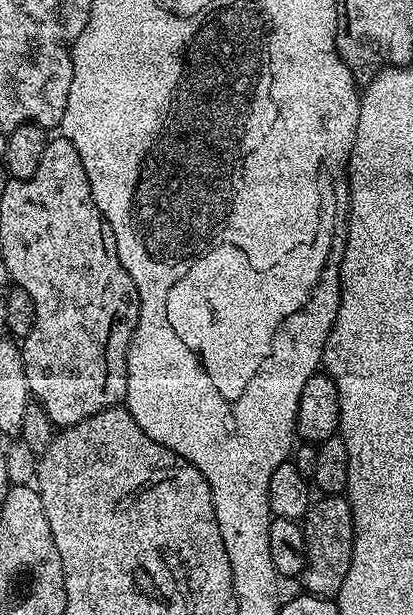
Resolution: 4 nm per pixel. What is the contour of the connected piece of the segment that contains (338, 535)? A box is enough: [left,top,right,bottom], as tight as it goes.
[301,495,353,598]

